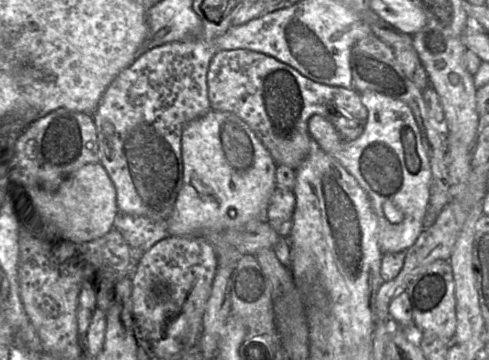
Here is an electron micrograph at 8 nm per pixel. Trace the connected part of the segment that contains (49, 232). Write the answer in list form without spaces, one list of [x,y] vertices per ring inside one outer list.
[[[91,163],[84,165],[83,167],[81,167],[80,169],[69,175],[58,186],[58,188],[53,191],[23,194],[20,198],[17,199],[17,208],[16,208],[18,229],[19,229],[19,225],[25,226],[25,228],[39,240],[47,244],[59,245],[59,246],[80,246],[80,245],[90,244],[91,242],[102,238],[114,228],[114,221],[117,213],[118,213],[118,206],[117,206],[116,189],[111,178],[109,177],[109,174],[104,169],[101,163]]]

